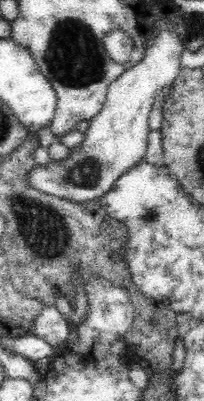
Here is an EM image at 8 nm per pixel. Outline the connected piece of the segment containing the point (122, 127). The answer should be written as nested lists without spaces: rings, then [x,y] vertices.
[[[164,16],[157,19],[155,33],[149,30],[145,37],[143,59],[127,69],[108,86],[102,110],[89,120],[83,142],[70,148],[68,157],[51,160],[45,166],[36,164],[27,174],[27,184],[42,193],[62,197],[72,202],[97,200],[115,187],[119,177],[143,160],[148,147],[150,112],[164,87],[171,85],[181,72],[184,41],[172,31],[172,24]]]

